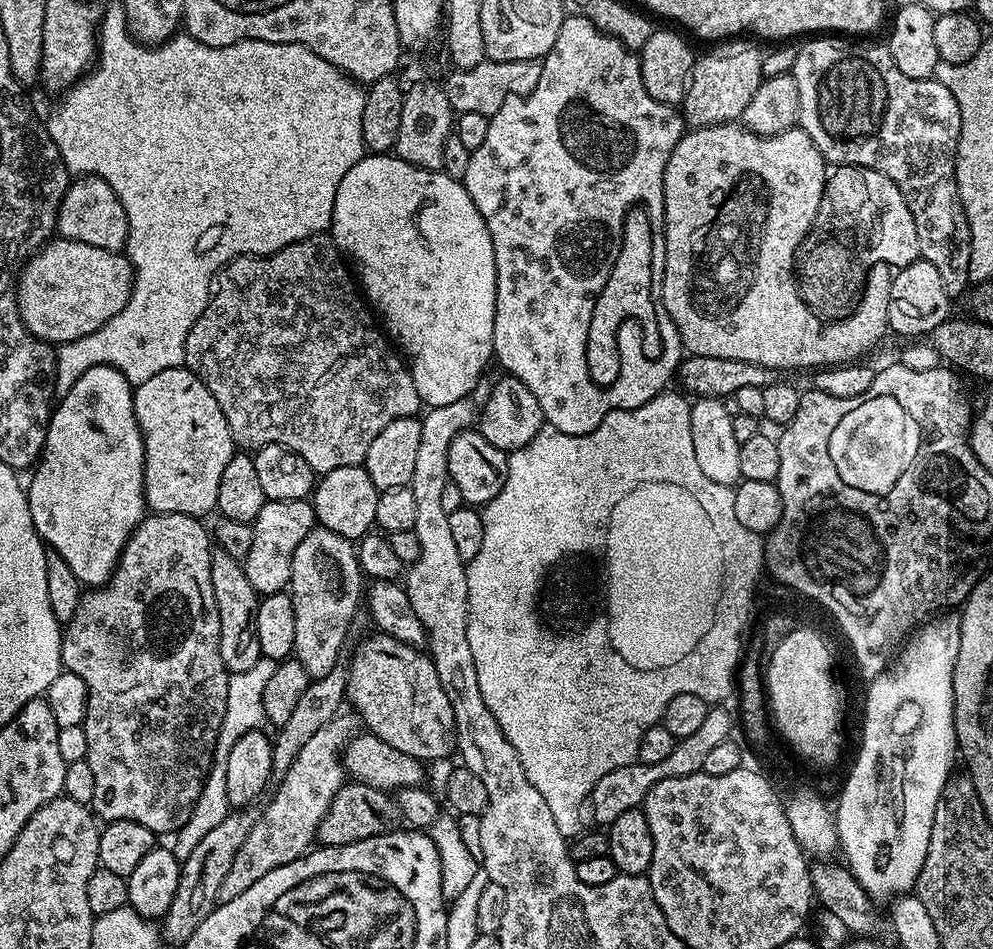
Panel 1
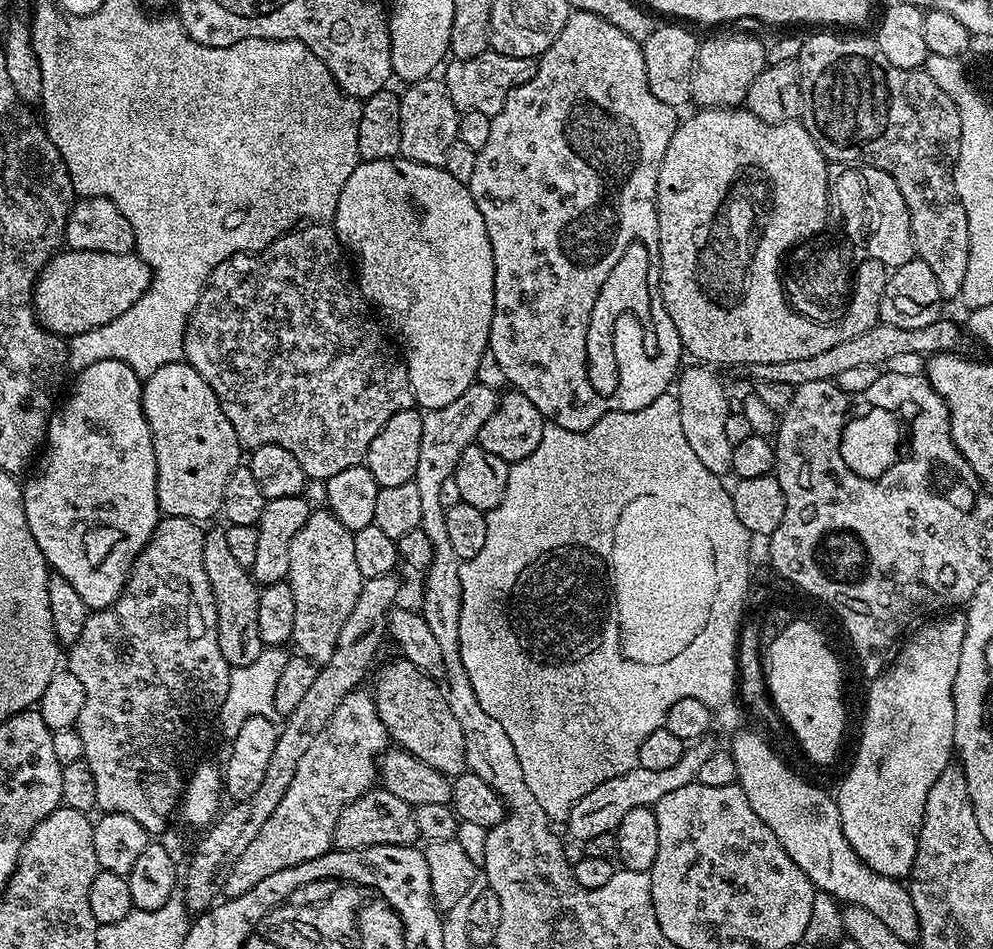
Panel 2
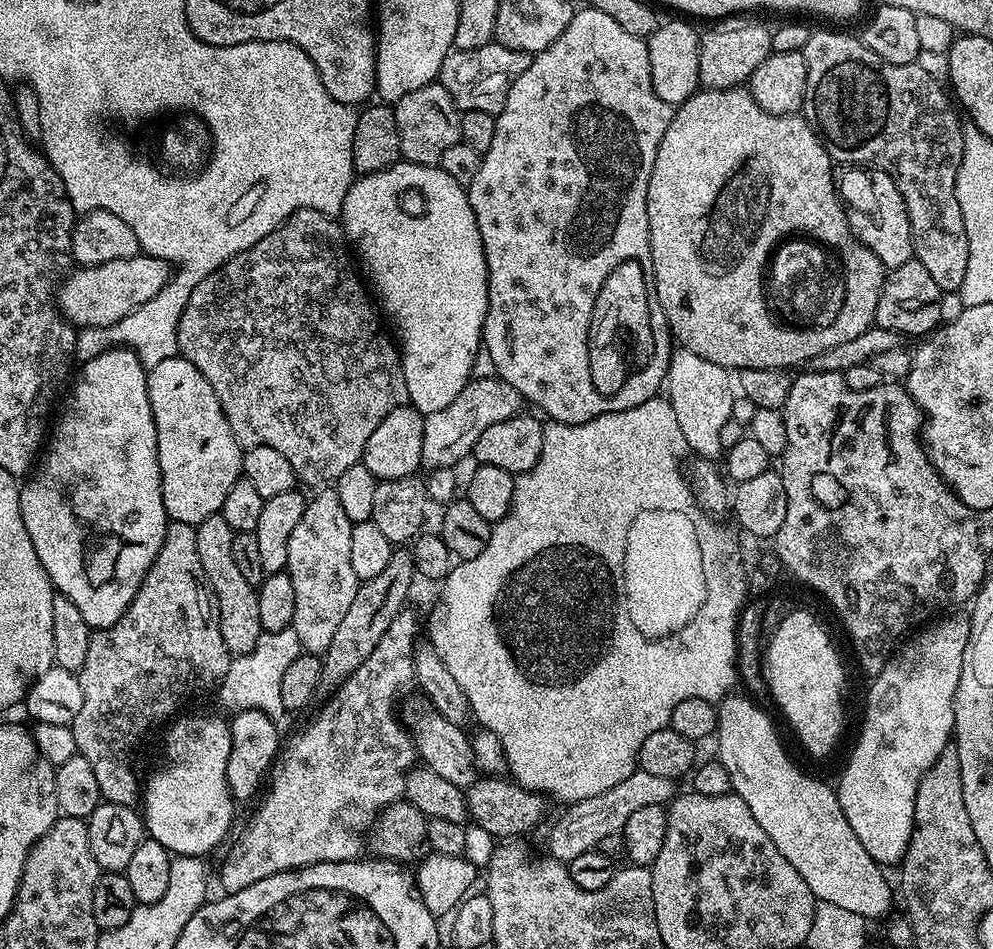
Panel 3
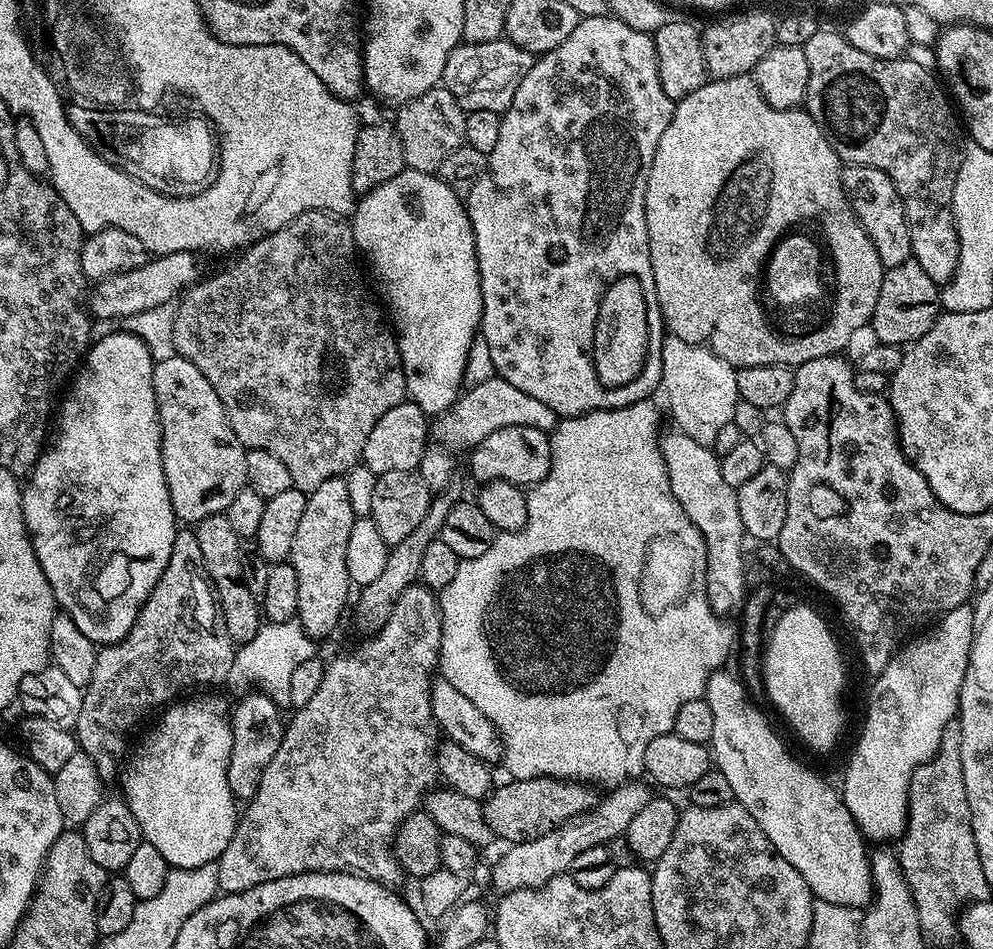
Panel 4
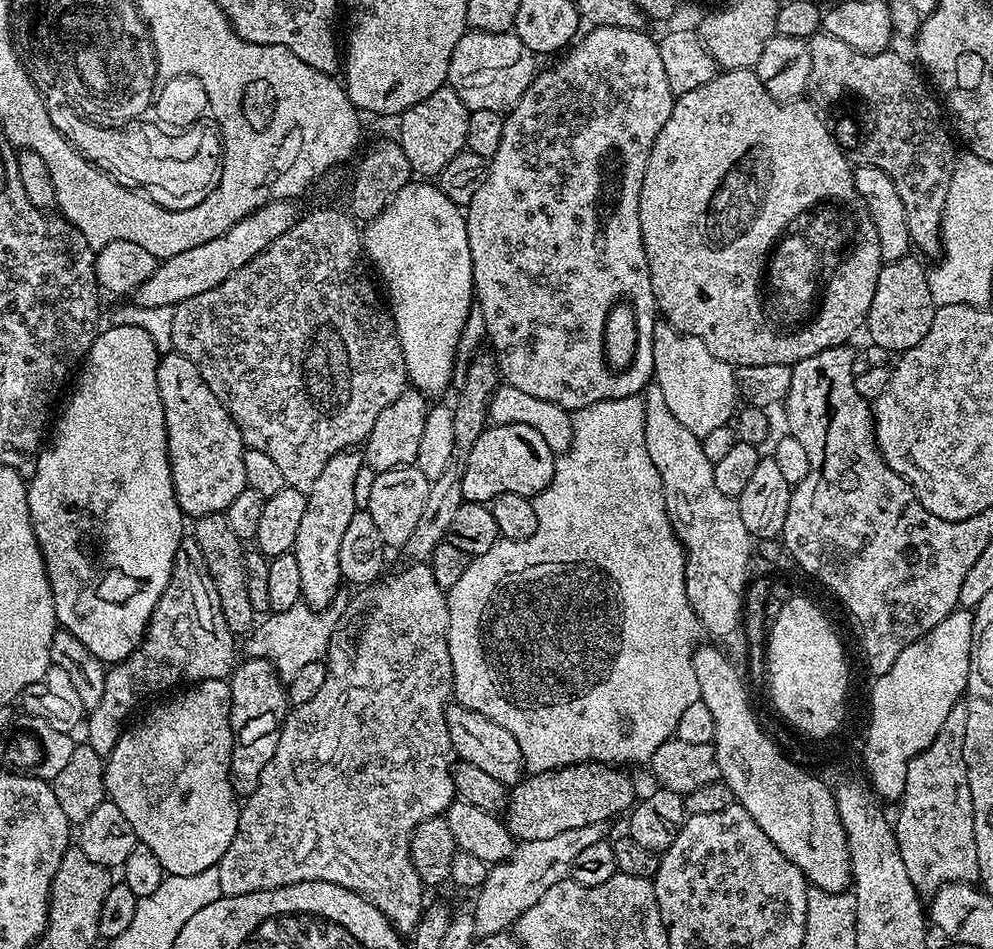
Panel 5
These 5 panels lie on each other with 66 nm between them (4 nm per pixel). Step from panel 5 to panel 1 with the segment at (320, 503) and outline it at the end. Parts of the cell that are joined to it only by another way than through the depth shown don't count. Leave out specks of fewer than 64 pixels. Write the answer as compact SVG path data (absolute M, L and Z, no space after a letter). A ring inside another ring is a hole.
M313 526L294 550L290 585L294 602L294 658L312 680L330 674L341 663L340 651L348 627L365 592L366 580L360 571L357 545L342 538L342 534L334 534L334 530Z

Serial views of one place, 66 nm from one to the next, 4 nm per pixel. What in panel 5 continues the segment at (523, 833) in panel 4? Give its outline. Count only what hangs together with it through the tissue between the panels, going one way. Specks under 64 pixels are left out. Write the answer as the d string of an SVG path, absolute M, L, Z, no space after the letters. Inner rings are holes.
M589 760L586 764L571 764L549 772L525 775L520 783L511 785L508 792L508 807L503 813L502 819L508 825L512 837L520 842L552 838L564 830L608 822L615 812L622 811L621 813L623 813L625 810L631 809L638 796L631 778L624 772L627 771L623 767L599 764L597 760Z

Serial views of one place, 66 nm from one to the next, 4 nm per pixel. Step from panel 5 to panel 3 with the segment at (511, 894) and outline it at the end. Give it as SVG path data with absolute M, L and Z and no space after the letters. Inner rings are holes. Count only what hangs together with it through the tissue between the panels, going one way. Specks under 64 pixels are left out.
M639 768L632 772L630 777L618 782L602 794L593 798L579 800L569 805L560 821L552 828L548 838L547 852L553 859L567 862L578 857L579 854L595 851L599 842L609 834L622 832L630 815L641 807L654 805L667 805L677 793L677 783L668 778L661 778Z

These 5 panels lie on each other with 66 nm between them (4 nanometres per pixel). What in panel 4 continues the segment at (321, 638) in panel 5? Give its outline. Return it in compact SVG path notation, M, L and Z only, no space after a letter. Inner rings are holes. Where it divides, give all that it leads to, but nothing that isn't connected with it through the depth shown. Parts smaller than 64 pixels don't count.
M287 620L281 624L261 623L258 634L250 642L239 645L230 666L227 687L256 689L269 696L278 706L288 704L290 698L290 677L301 662L313 659L317 655L317 641L304 632L300 621Z

